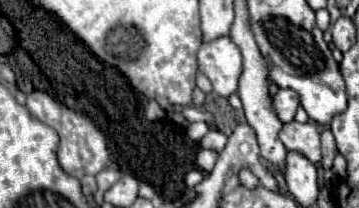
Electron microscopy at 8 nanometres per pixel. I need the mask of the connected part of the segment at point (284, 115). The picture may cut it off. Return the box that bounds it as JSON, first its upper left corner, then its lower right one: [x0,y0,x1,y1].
[272,90,300,122]

